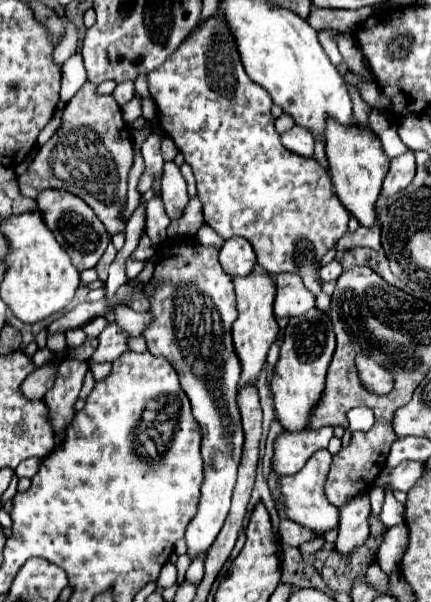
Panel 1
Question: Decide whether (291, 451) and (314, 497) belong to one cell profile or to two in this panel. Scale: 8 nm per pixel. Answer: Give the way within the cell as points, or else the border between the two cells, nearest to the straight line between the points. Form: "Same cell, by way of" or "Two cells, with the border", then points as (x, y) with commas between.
Two cells, with the border (281, 493), (279, 482), (282, 480), (282, 477), (295, 475), (298, 471), (301, 471), (302, 467), (308, 462), (308, 459), (314, 453), (322, 450)

